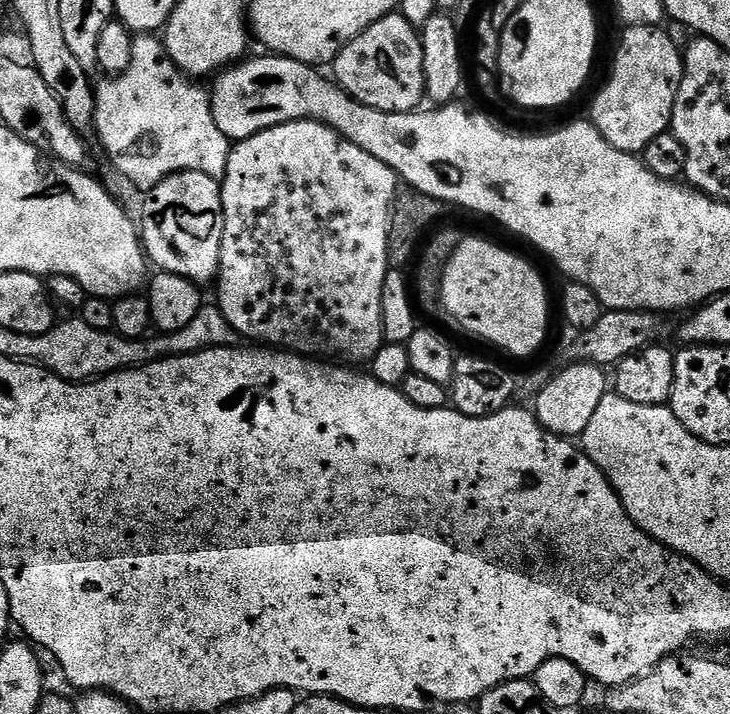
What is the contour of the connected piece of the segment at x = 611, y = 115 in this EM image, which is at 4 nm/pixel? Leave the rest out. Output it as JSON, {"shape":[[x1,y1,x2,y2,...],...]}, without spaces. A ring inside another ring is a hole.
{"shape":[[633,24,623,30,624,37,612,60,612,73,592,104,590,123,610,146,640,154,654,142,654,138,658,138,658,134,671,129,674,102,678,98,686,60,681,49,679,52,675,42,663,32,663,27]]}

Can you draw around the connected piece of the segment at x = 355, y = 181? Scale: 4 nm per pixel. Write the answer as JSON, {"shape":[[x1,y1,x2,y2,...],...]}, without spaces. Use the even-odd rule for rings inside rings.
{"shape":[[295,120,262,130,250,138,232,144,232,152,226,162,226,174,220,185,224,229,222,230,222,254,220,255,220,300,218,307,226,314,226,322,248,342,259,342,276,350,287,350,305,358,331,358,344,366,364,366,378,354,384,343,382,326,382,286,390,271,388,247,392,233,392,210,398,195,398,177,386,162,378,162,374,154,366,154,362,146,356,146,335,129,316,120]]}

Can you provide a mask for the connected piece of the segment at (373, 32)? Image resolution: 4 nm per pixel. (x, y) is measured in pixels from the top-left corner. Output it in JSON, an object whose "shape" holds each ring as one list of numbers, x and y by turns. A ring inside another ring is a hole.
{"shape":[[402,15,384,16,362,30,334,61,335,83,359,104,383,112,414,112,425,103,424,51,420,32]]}

